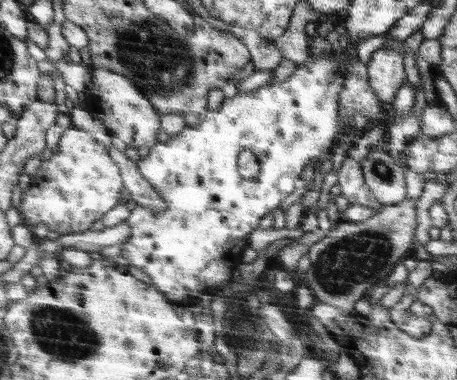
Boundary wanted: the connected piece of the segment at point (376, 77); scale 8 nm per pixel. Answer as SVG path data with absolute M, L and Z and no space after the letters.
M378 49L368 61L370 83L375 97L383 103L391 104L397 91L403 87L406 76L405 59L395 50Z

